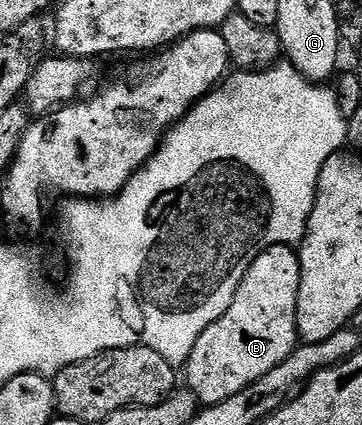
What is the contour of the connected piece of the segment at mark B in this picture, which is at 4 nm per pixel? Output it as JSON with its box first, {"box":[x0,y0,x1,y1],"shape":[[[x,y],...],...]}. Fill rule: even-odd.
{"box":[186,245,300,406],"shape":[[[275,245],[258,255],[246,271],[230,307],[202,335],[186,362],[187,388],[201,406],[220,405],[222,399],[238,395],[266,371],[274,371],[298,344],[298,287],[300,255],[291,245]]]}

